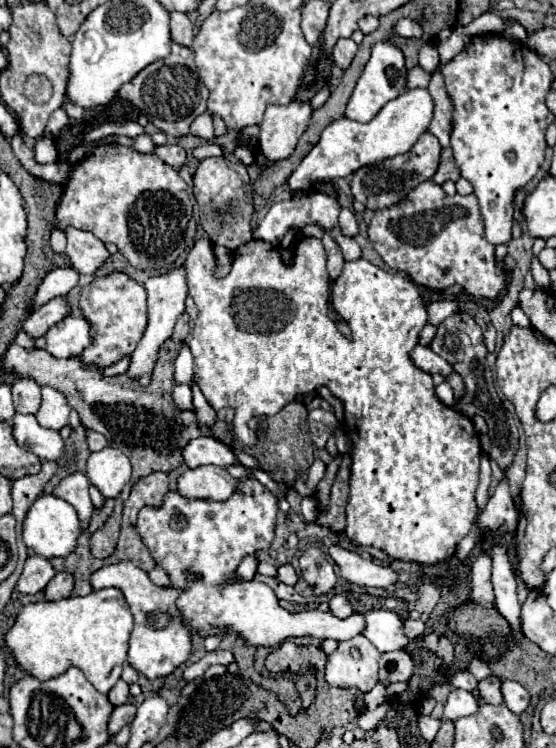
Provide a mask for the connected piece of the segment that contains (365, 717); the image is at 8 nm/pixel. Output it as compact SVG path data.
M381 704L372 712L362 712L360 716L358 716L358 728L362 728L364 732L370 732L370 730L374 730L382 720L384 720L384 716L386 716L386 712L388 712L388 704Z

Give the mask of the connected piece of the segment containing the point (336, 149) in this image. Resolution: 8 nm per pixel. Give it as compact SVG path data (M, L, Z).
M428 88L406 90L396 100L390 100L370 122L354 122L350 118L340 118L332 122L320 136L320 142L308 152L294 174L288 178L292 190L304 190L314 180L334 180L354 174L362 166L380 164L392 156L406 154L418 138L428 130L434 114L434 102Z

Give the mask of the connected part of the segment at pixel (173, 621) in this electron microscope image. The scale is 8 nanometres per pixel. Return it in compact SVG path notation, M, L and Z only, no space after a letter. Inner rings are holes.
M116 562L110 566L98 568L90 576L92 590L118 588L124 592L124 598L134 616L134 630L130 634L128 664L142 672L148 678L164 678L174 672L190 656L190 632L176 608L176 590L154 586L148 574L136 568L132 562Z

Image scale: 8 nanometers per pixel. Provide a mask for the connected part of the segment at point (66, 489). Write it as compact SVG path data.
M74 472L74 474L68 474L52 492L54 496L66 500L68 504L72 504L76 508L82 532L88 530L90 516L92 516L92 510L94 510L90 496L88 496L88 488L90 488L88 476L84 472Z

